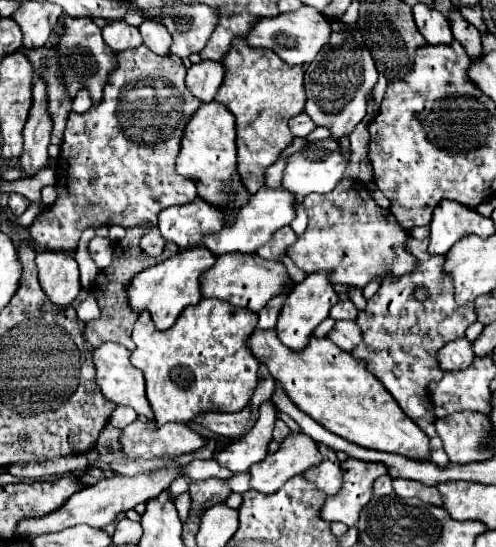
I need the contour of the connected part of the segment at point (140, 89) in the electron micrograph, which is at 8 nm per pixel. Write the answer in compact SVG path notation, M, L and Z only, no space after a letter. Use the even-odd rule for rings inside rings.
M139 45L135 49L115 53L117 67L109 73L103 87L103 99L85 113L71 111L65 127L65 139L57 159L57 199L27 227L31 245L45 251L73 253L81 233L89 227L103 225L141 227L149 225L149 233L141 237L141 251L149 257L159 257L165 245L157 229L157 215L173 205L191 203L197 197L195 183L181 177L175 171L175 159L181 149L183 131L193 113L201 107L201 101L185 85L185 73L181 59L175 55L155 55L149 47Z

